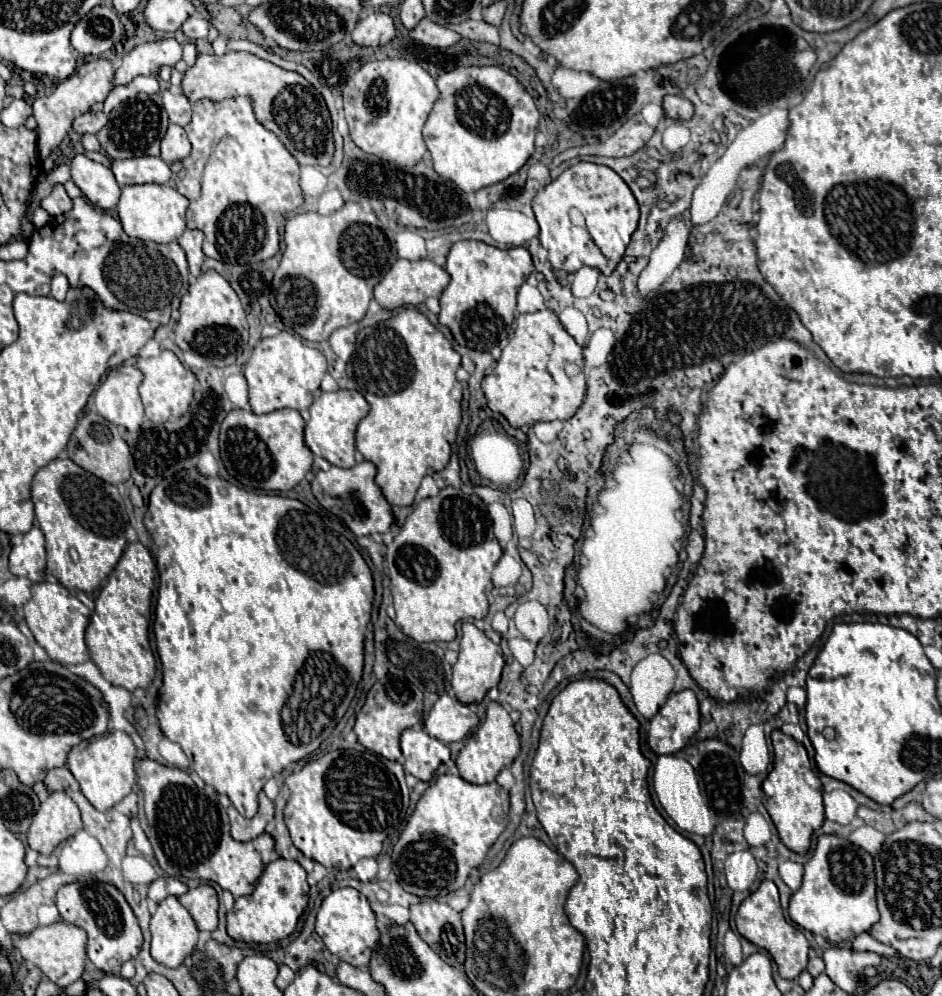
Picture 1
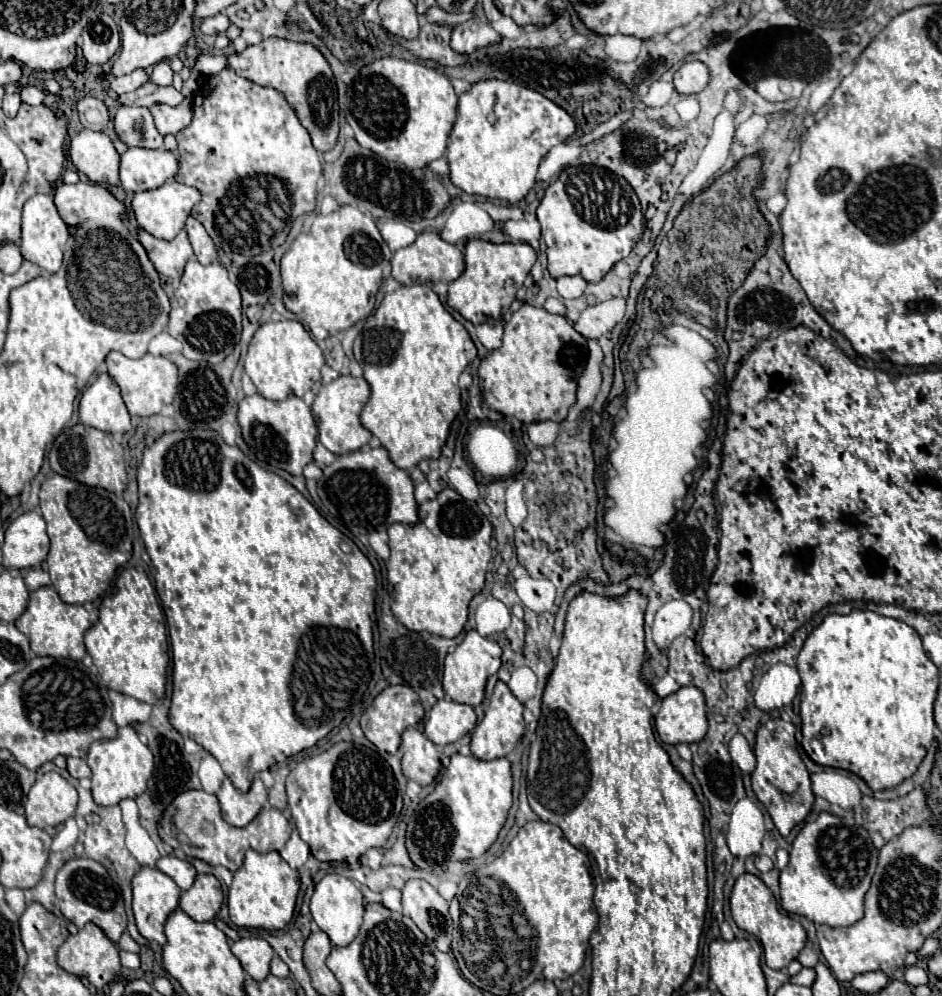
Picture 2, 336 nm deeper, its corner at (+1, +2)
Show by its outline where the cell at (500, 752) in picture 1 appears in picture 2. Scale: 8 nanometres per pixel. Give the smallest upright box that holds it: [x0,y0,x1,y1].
[470,680,526,760]

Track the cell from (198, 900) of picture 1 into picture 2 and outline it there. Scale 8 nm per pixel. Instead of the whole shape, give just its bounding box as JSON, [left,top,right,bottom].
[180,874,224,922]

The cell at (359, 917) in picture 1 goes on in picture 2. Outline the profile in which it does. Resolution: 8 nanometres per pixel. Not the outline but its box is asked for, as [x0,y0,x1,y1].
[310,874,364,946]

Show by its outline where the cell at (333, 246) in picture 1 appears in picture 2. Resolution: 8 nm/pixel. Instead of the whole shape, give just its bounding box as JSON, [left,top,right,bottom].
[282,206,392,340]

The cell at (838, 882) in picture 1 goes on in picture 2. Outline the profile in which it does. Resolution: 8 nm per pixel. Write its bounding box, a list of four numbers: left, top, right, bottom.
[780,812,878,926]

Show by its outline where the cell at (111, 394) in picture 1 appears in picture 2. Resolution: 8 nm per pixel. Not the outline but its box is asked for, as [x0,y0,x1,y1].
[78,372,132,434]

